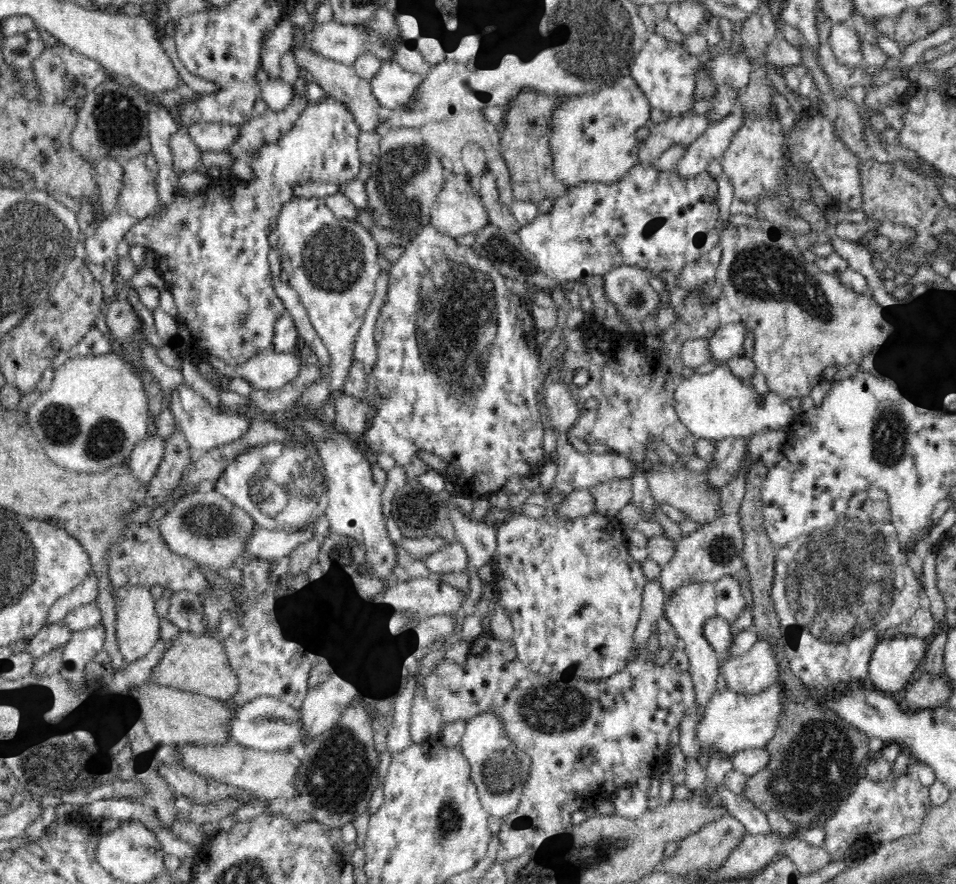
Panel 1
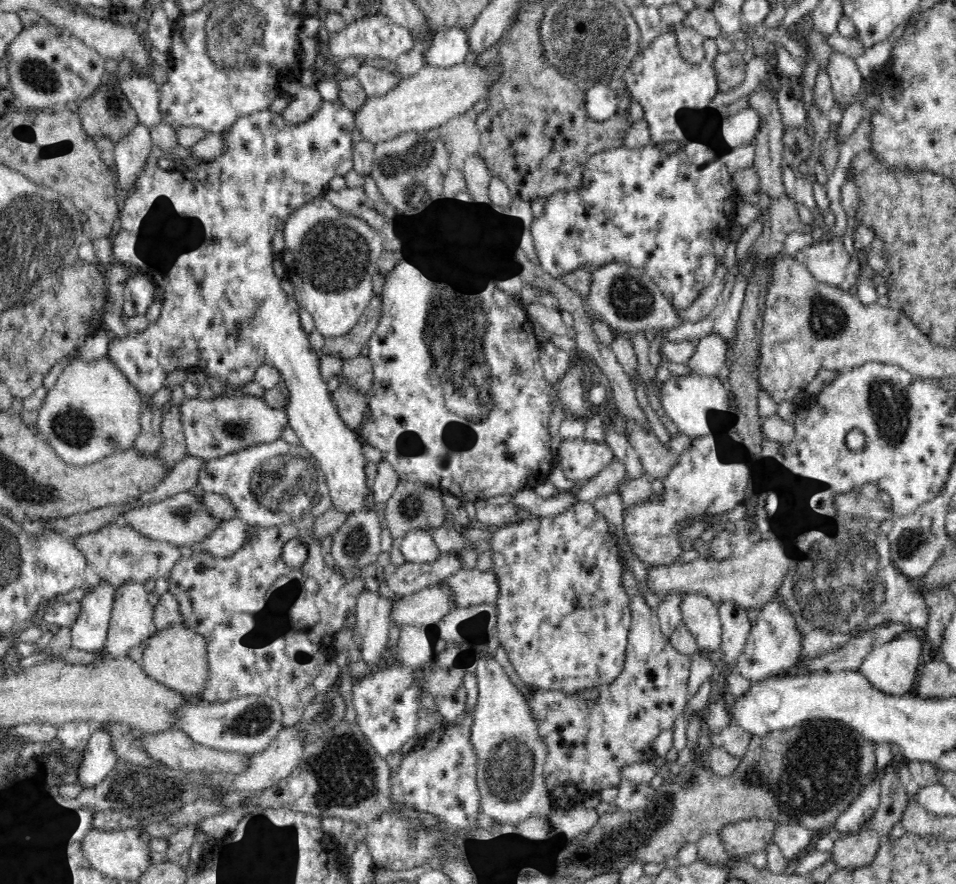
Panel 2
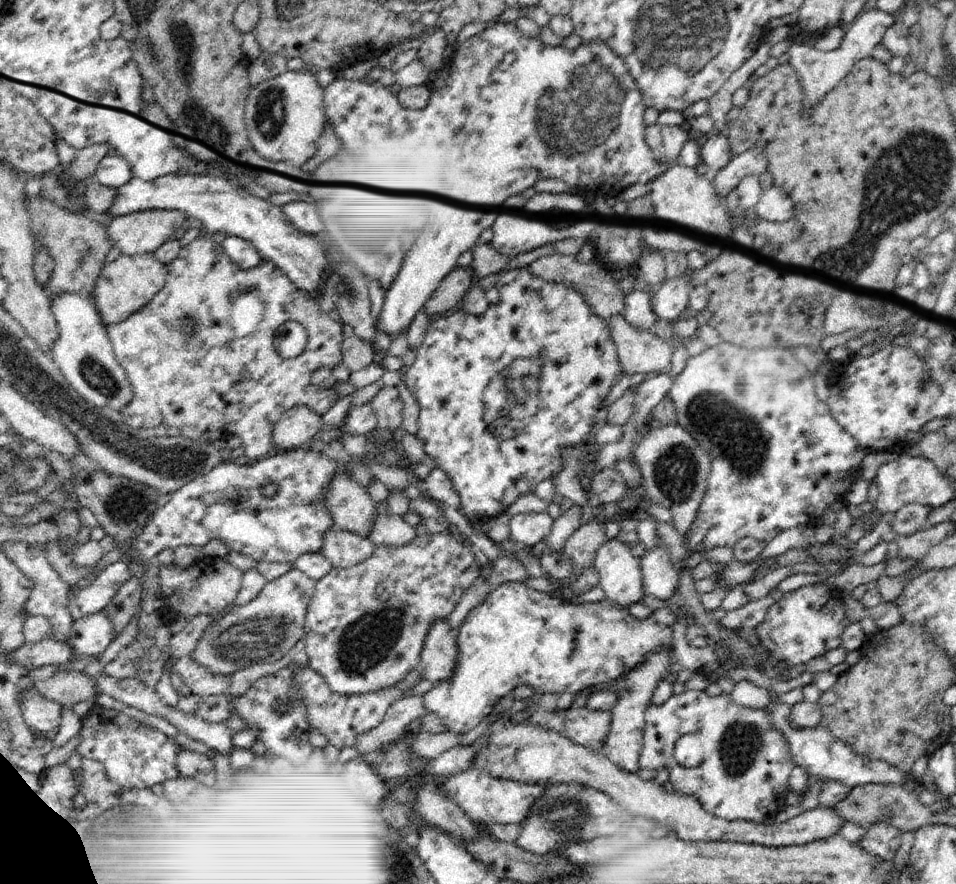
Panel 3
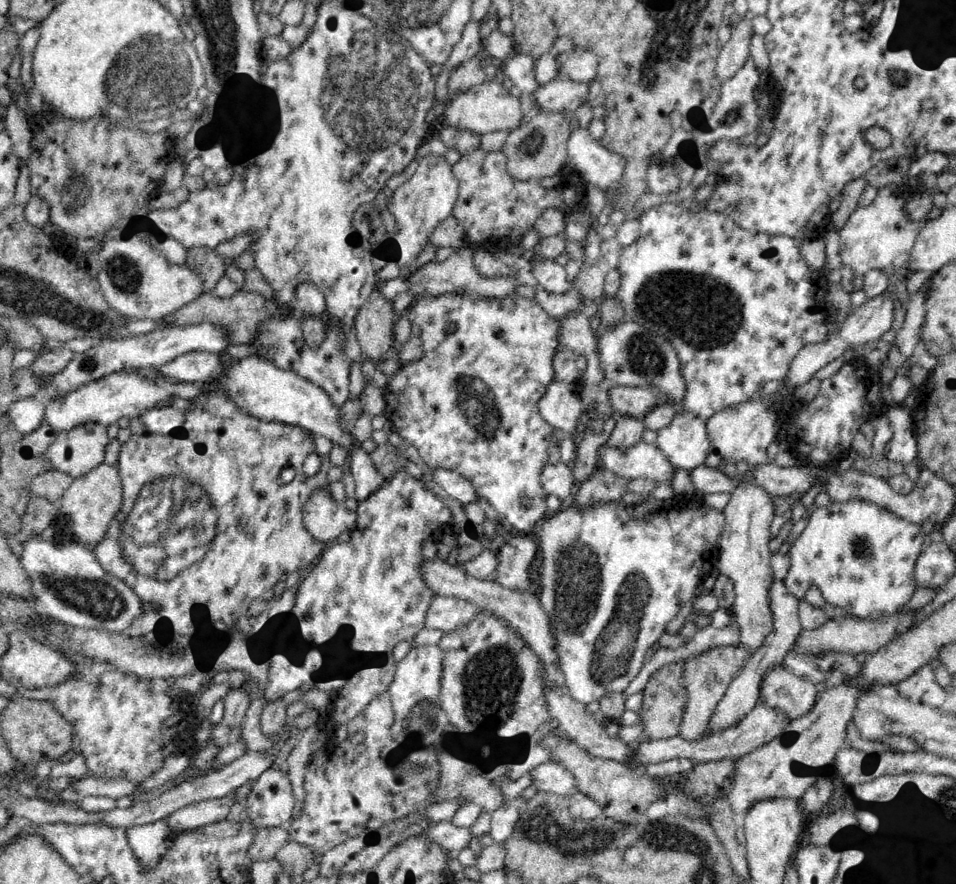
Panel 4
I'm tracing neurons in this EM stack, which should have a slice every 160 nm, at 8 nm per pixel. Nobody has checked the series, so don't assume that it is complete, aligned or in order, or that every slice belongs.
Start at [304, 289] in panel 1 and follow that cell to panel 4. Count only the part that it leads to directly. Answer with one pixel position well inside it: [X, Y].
[426, 201]

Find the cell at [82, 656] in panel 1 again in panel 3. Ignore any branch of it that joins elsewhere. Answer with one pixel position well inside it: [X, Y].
[219, 206]

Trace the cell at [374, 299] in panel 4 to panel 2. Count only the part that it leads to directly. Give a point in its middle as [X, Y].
[351, 404]

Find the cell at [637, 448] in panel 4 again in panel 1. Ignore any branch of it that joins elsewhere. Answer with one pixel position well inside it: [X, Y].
[718, 406]

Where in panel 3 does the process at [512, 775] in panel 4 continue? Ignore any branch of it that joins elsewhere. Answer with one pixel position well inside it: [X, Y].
[404, 712]

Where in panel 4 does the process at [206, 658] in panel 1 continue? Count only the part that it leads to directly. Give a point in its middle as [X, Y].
[92, 502]

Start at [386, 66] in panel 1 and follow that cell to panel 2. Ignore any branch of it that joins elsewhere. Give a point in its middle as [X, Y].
[377, 82]

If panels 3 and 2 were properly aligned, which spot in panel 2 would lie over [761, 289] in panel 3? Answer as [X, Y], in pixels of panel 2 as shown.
[519, 135]

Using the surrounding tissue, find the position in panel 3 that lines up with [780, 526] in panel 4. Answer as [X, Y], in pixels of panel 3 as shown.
[682, 678]

